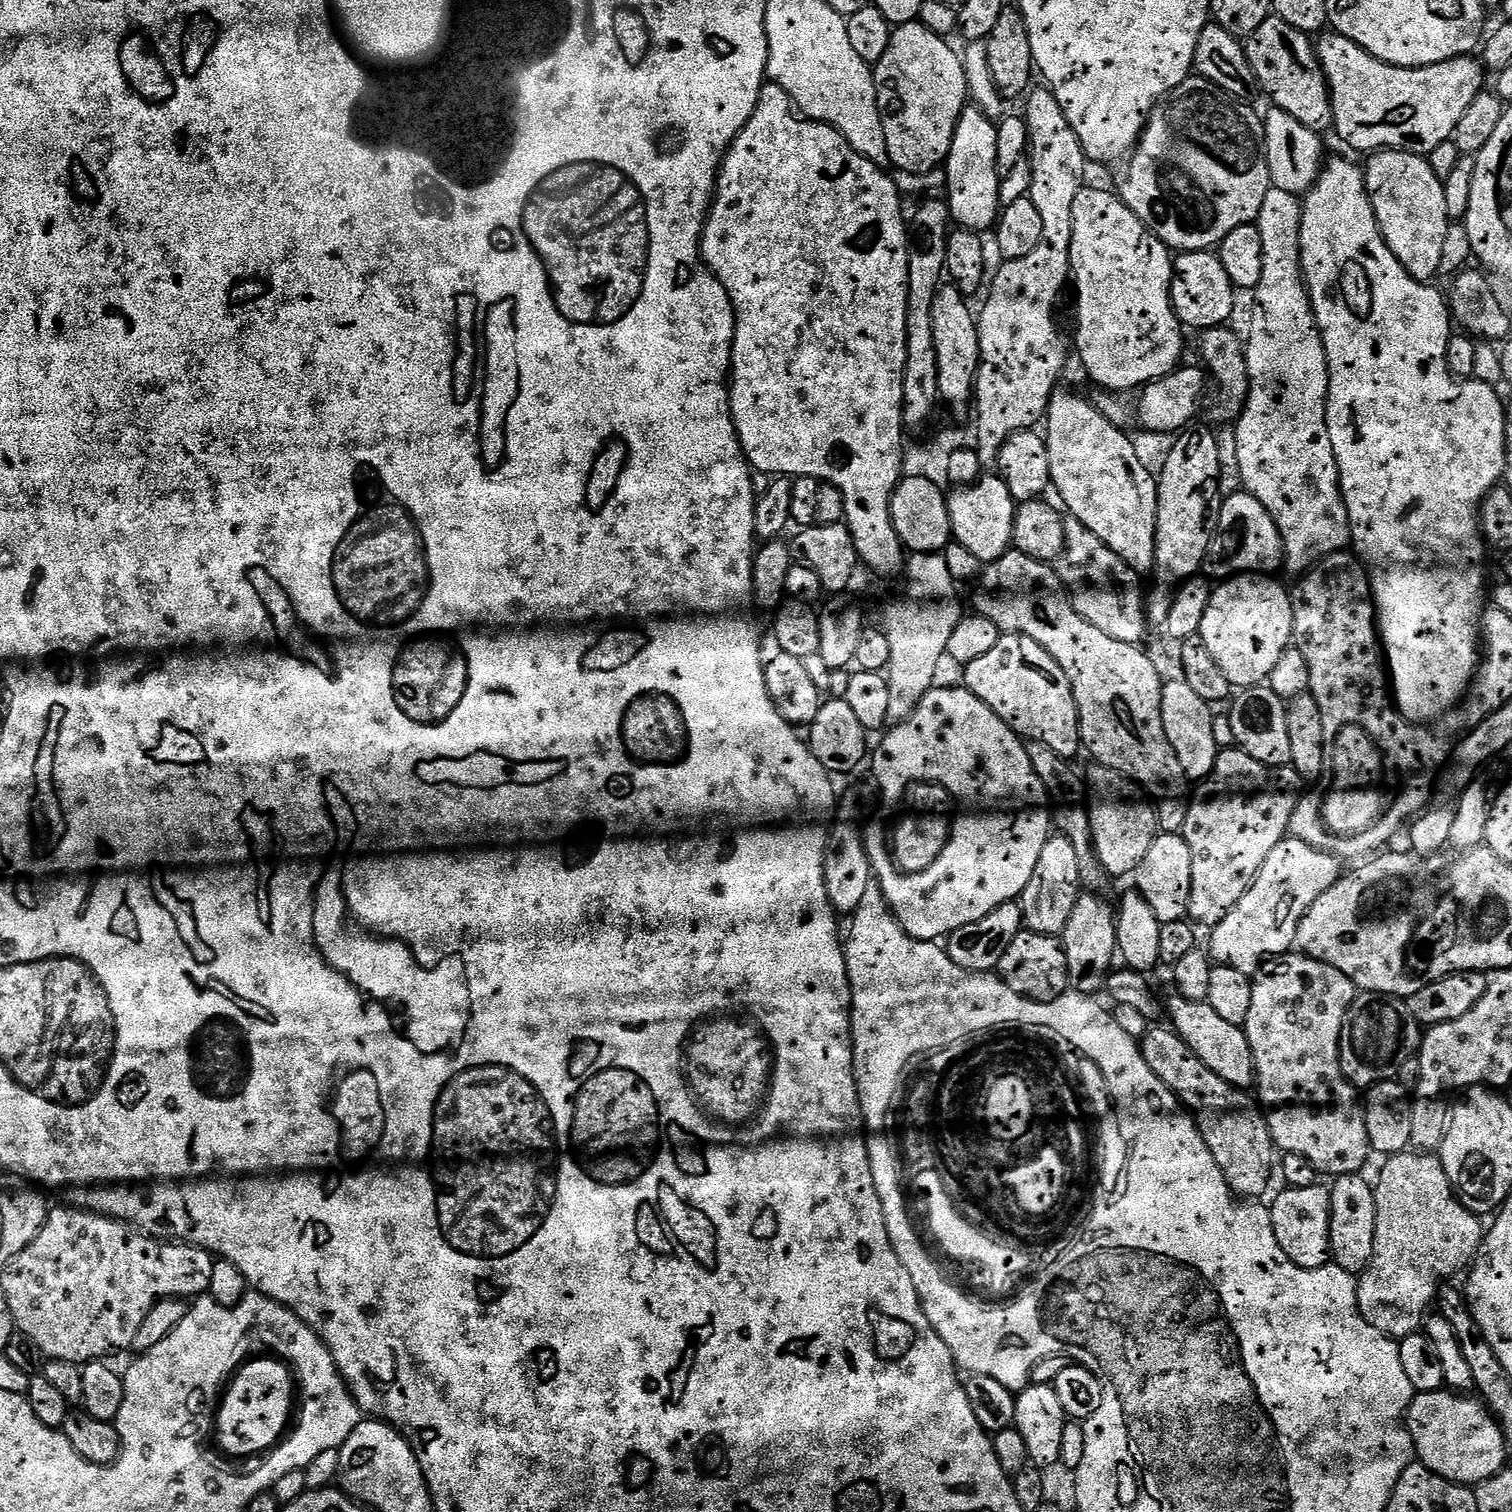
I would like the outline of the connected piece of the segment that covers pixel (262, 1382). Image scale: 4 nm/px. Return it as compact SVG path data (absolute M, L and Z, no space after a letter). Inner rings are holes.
M270 1358L242 1364L233 1375L219 1405L216 1414L218 1442L226 1453L236 1458L269 1451L279 1443L289 1427L292 1394L294 1396L296 1392L294 1378L283 1361Z

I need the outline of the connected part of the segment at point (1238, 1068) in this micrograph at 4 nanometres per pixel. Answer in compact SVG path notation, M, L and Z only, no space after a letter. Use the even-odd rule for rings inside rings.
M1172 994L1168 1004L1166 1000L1166 1016L1172 1019L1171 1027L1186 1042L1186 1046L1190 1046L1190 1050L1194 1050L1194 1054L1198 1054L1198 1058L1202 1058L1202 1062L1218 1074L1218 1078L1241 1090L1251 1089L1255 1085L1254 1054L1241 1025L1226 1022L1226 1018L1219 1016L1218 1010L1205 1001L1187 1000L1179 994Z

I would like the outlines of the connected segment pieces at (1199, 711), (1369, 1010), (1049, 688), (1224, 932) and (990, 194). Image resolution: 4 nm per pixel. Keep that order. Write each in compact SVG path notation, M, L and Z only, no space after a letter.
M1182 678L1168 680L1162 690L1162 726L1176 756L1176 767L1185 777L1195 782L1203 781L1216 761L1218 751L1214 738L1214 708L1190 687Z
M1360 992L1348 1008L1340 1035L1342 1074L1358 1090L1373 1088L1378 1082L1399 1077L1406 1058L1420 1051L1422 1026L1410 1014L1407 999L1377 992Z
M1010 632L1001 635L998 646L994 650L982 654L982 658L974 658L974 662L963 665L963 687L967 688L982 701L1006 726L1010 726L1017 736L1025 741L1041 743L1048 746L1054 754L1061 758L1069 758L1076 751L1081 751L1080 719L1078 718L1078 706L1074 702L1074 690L1070 686L1070 678L1066 678L1066 670L1050 658L1050 654L1034 638L1022 636L1019 632Z
M1294 835L1278 842L1278 846L1270 850L1270 858L1262 862L1262 870L1258 870L1250 890L1238 898L1238 906L1211 929L1213 961L1217 965L1229 964L1242 970L1242 974L1255 977L1266 958L1285 955L1296 943L1298 922L1302 922L1306 910L1340 880L1341 857L1328 852Z
M965 107L964 113L958 118L958 126L954 130L952 145L948 147L946 161L948 160L948 196L946 203L948 215L959 227L968 228L971 232L987 233L995 225L1002 209L998 190L1002 179L1001 172L996 168L998 160L998 130L994 120L987 117L978 107Z

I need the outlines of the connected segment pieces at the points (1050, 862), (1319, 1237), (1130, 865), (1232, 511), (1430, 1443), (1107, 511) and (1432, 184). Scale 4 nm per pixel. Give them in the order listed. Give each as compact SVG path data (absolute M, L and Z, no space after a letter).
M1049 835L1046 846L1042 846L1042 854L1038 857L1038 866L1034 866L1034 874L1026 886L1024 895L1018 900L1020 909L1024 911L1027 931L1060 936L1071 911L1074 910L1074 902L1081 894L1079 862L1074 844L1066 836Z
M1318 1182L1314 1186L1302 1186L1301 1188L1285 1187L1284 1192L1276 1196L1276 1201L1270 1204L1272 1214L1272 1225L1274 1226L1274 1238L1278 1238L1278 1246L1300 1268L1321 1268L1323 1264L1329 1263L1330 1249L1330 1214L1332 1213L1332 1194L1323 1183Z
M1093 767L1088 780L1096 788L1104 788L1100 792L1100 801L1090 808L1092 847L1095 849L1097 859L1109 874L1115 872L1135 873L1136 868L1146 858L1150 850L1150 842L1158 834L1158 817L1156 809L1151 803L1143 804L1140 800L1128 796L1124 788L1125 777L1111 768Z
M1237 490L1223 497L1212 534L1212 545L1208 547L1206 572L1209 577L1231 578L1245 574L1272 574L1276 567L1284 564L1282 534L1270 518L1266 506L1249 492Z
M1451 1390L1417 1392L1408 1408L1406 1427L1419 1463L1456 1484L1475 1486L1505 1471L1510 1445L1498 1422L1479 1399Z
M1057 390L1052 393L1052 397L1048 399L1048 411L1046 413L1046 425L1048 424L1048 432L1046 431L1046 439L1048 442L1048 453L1050 454L1050 474L1052 475L1051 487L1056 488L1056 492L1060 495L1062 503L1068 507L1067 515L1073 520L1082 522L1082 526L1086 526L1086 530L1090 530L1102 542L1106 542L1106 546L1110 546L1110 550L1114 550L1114 554L1118 554L1118 558L1122 558L1125 565L1137 570L1143 568L1151 569L1156 559L1156 519L1158 518L1158 494L1156 493L1157 477L1140 461L1140 456L1136 453L1136 448L1132 445L1132 440L1127 435L1125 429L1114 426L1105 418L1102 413L1096 409L1095 403L1091 399L1083 400L1080 396L1075 396L1072 392L1063 392Z
M1381 150L1373 152L1367 157L1368 165L1363 165L1364 185L1368 191L1368 197L1372 203L1372 209L1376 215L1376 221L1380 227L1380 233L1384 241L1390 246L1390 250L1402 262L1404 269L1415 280L1421 282L1435 281L1436 271L1444 260L1444 247L1448 244L1448 227L1450 221L1446 214L1446 194L1444 182L1434 174L1429 161L1423 156L1415 156L1413 152L1393 152Z

